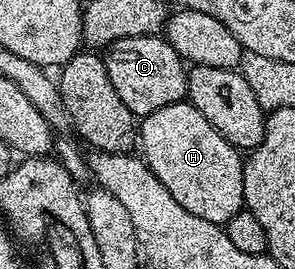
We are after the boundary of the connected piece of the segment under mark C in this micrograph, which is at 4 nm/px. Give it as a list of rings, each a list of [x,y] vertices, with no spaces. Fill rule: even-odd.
[[[162,35],[121,38],[107,45],[102,58],[113,90],[117,90],[121,102],[129,106],[136,118],[153,114],[153,110],[161,110],[161,106],[173,106],[187,100],[188,65]]]

